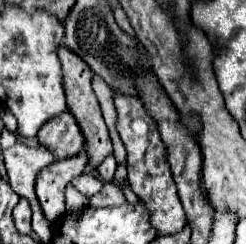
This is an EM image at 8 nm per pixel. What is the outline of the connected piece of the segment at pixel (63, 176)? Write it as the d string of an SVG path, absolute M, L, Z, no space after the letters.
M86 150L54 162L54 166L48 166L38 174L38 184L36 184L36 194L42 204L42 210L50 222L54 222L58 216L66 212L64 208L64 188L66 184L80 176L88 166L88 154Z

